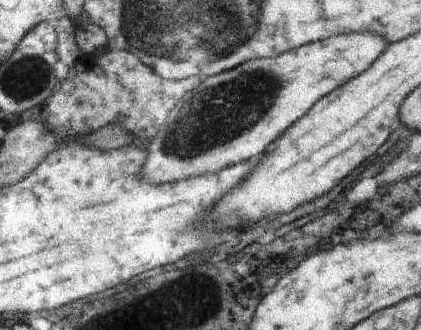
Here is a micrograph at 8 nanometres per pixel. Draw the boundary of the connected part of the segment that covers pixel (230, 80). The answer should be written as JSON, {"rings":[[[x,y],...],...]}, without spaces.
{"rings":[[[372,32],[339,34],[311,42],[275,57],[275,59],[253,59],[231,71],[204,79],[199,87],[183,95],[171,109],[167,121],[147,144],[147,157],[142,165],[141,175],[151,183],[172,184],[195,176],[218,174],[229,166],[238,163],[257,161],[267,148],[310,107],[334,89],[341,87],[356,75],[367,71],[387,45]]]}

